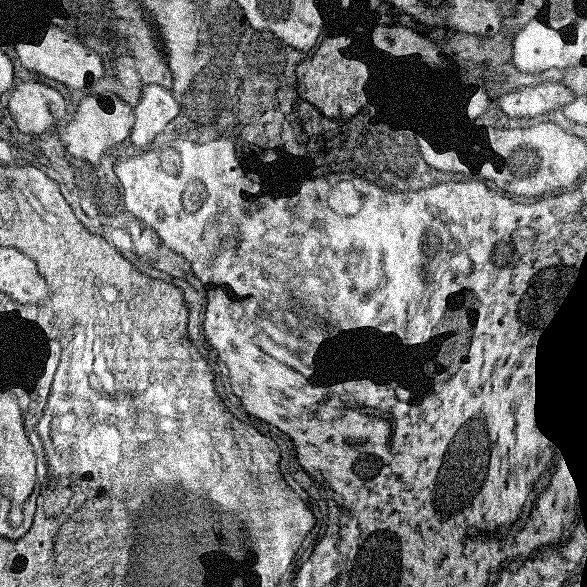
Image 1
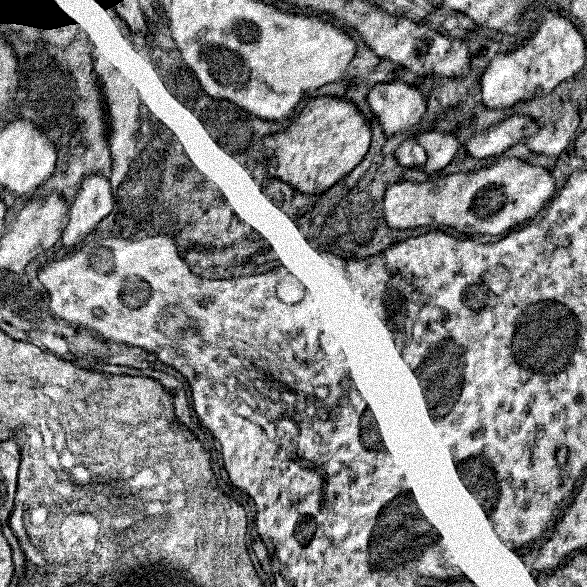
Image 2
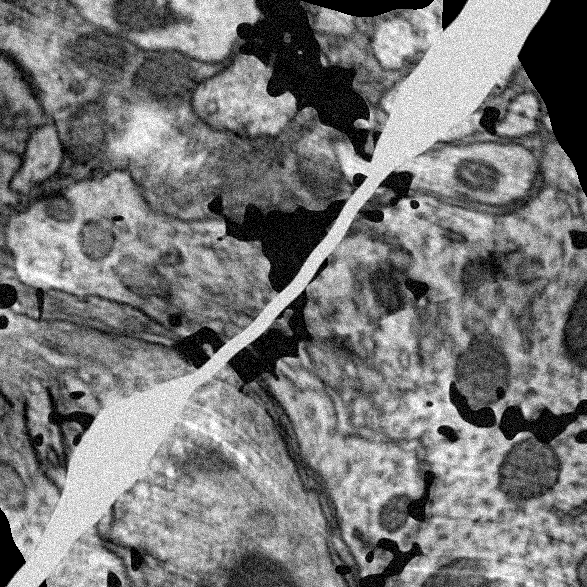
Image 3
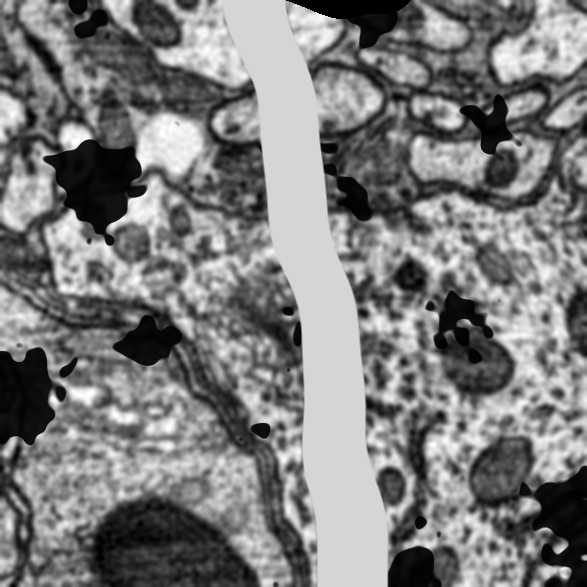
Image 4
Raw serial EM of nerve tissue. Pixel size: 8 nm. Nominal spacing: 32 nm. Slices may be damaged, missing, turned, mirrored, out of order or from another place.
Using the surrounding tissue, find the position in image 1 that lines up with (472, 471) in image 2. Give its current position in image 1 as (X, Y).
(473, 434)

